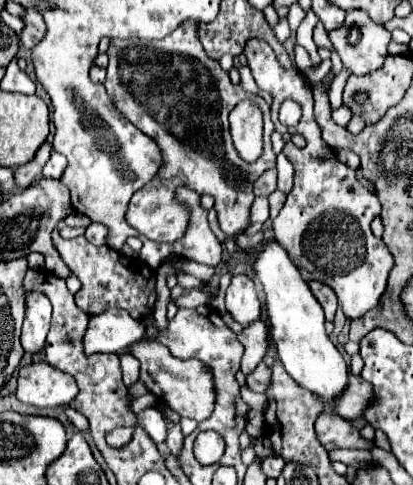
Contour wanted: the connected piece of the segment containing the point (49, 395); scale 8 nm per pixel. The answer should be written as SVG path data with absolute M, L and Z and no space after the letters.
M31 363L21 367L17 399L35 407L67 405L77 395L75 379L49 363Z

